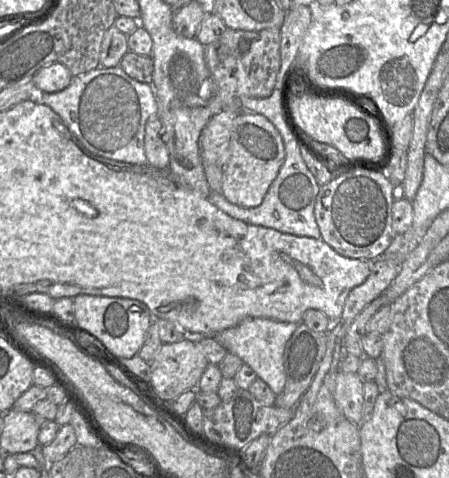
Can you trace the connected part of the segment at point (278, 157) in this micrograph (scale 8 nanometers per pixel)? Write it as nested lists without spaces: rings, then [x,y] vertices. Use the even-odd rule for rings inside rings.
[[[241,111],[235,118],[230,135],[230,157],[223,168],[222,195],[243,208],[259,206],[285,159],[282,137],[262,114]]]

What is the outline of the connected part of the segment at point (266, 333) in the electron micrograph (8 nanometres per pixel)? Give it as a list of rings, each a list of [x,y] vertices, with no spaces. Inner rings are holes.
[[[246,318],[236,326],[225,329],[213,337],[228,352],[235,354],[243,363],[250,366],[257,377],[263,380],[275,395],[278,395],[283,391],[286,383],[283,365],[285,345],[297,326],[297,323],[279,322],[267,318]]]

